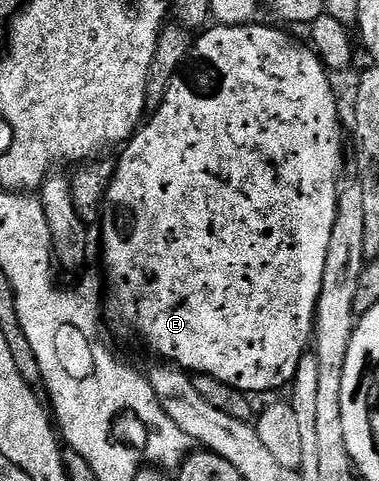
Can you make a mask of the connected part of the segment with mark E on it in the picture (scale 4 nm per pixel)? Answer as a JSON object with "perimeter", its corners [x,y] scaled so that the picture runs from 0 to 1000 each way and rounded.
{"perimeter":[[[554,52],[530,67],[533,73],[509,83],[509,112],[525,114],[586,166],[575,173],[575,191],[567,198],[520,198],[507,183],[478,168],[459,168],[433,193],[404,233],[406,247],[388,245],[375,262],[364,266],[348,301],[330,308],[322,324],[306,331],[301,366],[290,376],[290,389],[280,397],[277,420],[269,426],[264,474],[269,472],[269,538],[280,545],[280,572],[285,582],[285,630],[311,638],[311,647],[364,686],[364,696],[420,738],[420,748],[446,751],[467,759],[493,775],[512,780],[546,780],[570,784],[570,792],[591,792],[591,800],[612,800],[623,809],[652,817],[670,813],[723,813],[731,805],[773,798],[776,778],[792,759],[799,738],[810,736],[823,713],[828,694],[828,653],[839,649],[839,620],[844,617],[844,593],[855,584],[855,543],[865,536],[865,501],[876,501],[876,468],[887,468],[887,443],[892,441],[892,362],[902,356],[902,256],[892,249],[892,206],[881,200],[881,181],[871,175],[873,158],[850,133],[836,110],[805,87],[784,89],[765,73],[731,64],[723,56],[681,56],[683,52],[652,52],[644,56],[588,56],[583,52]]]}

